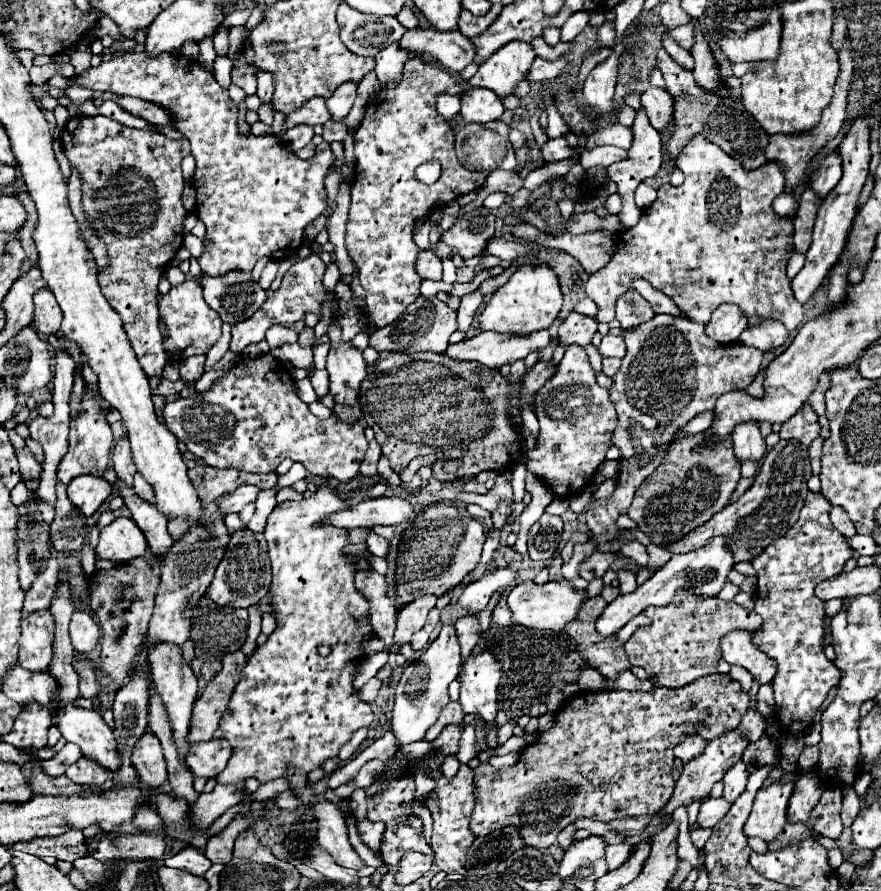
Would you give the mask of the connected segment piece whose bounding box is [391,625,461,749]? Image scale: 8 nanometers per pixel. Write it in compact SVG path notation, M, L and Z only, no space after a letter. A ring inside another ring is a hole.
M445 625L439 637L427 647L427 651L413 663L403 669L403 675L395 689L395 707L393 707L393 733L397 737L399 749L407 743L421 741L425 731L437 721L441 709L449 703L447 687L453 679L457 679L461 671L461 649L457 641L457 633L453 625Z

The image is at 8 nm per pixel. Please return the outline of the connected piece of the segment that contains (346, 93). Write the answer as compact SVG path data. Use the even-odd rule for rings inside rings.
M353 83L341 85L341 89L337 89L337 93L333 93L331 99L327 99L327 109L331 113L331 119L343 121L349 115L355 97L357 97L357 85Z

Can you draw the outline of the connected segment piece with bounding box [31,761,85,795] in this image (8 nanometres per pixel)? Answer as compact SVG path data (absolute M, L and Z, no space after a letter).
M33 761L33 777L31 777L31 789L35 795L73 795L73 793L79 793L79 791L85 791L81 789L81 785L73 785L73 781L69 781L65 775L61 777L47 777L41 769L41 761Z

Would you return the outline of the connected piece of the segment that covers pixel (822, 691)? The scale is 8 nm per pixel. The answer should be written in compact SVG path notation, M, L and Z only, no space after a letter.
M809 493L793 529L753 559L753 569L759 579L755 611L763 617L761 633L753 633L753 641L779 665L771 687L775 699L774 713L783 735L801 735L841 677L833 661L823 655L825 603L813 595L817 583L839 575L845 561L853 557L847 537L833 527L829 509L831 505L821 493Z

